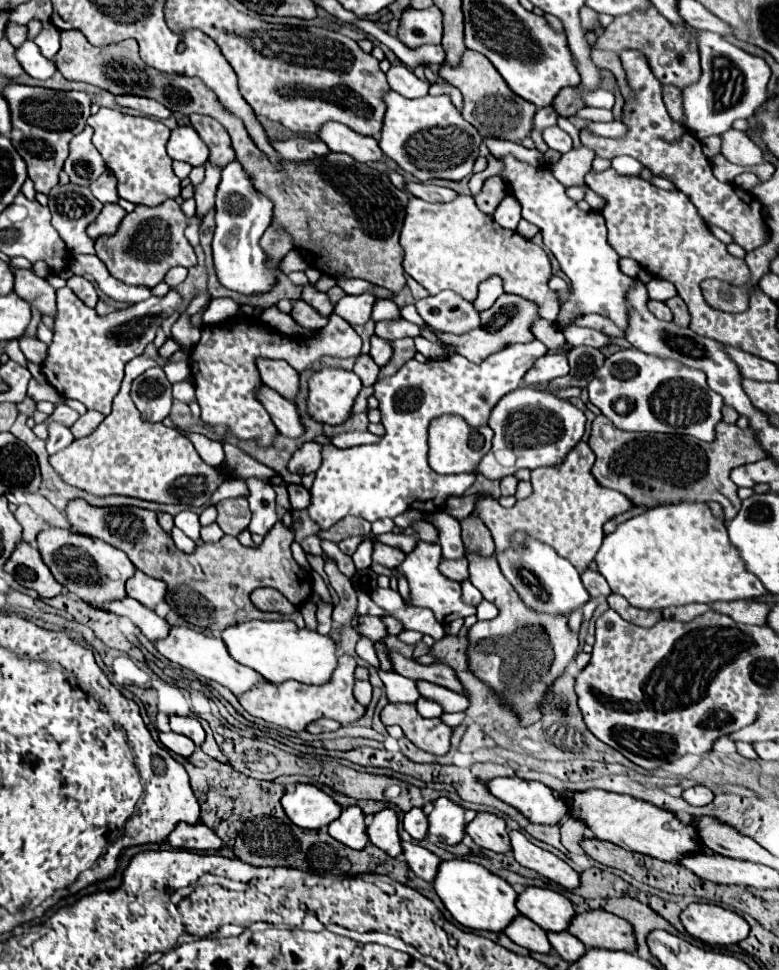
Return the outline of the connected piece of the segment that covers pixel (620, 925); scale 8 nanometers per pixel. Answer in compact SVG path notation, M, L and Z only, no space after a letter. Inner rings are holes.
M590 910L588 914L578 914L568 928L584 946L606 948L606 950L636 950L636 934L630 922L608 914L604 910Z

